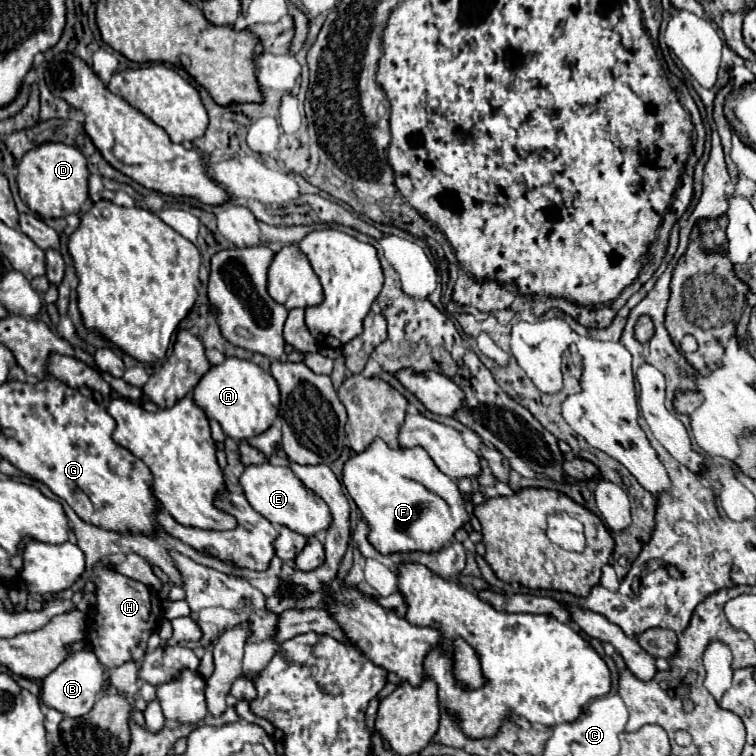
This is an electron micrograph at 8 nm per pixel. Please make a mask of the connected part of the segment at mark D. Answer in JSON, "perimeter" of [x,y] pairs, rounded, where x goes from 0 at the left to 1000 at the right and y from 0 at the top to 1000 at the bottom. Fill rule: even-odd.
{"perimeter":[[[61,188],[40,201],[24,217],[21,243],[29,267],[53,288],[85,288],[106,280],[106,272],[116,262],[116,222],[114,209],[98,193],[82,188]]]}

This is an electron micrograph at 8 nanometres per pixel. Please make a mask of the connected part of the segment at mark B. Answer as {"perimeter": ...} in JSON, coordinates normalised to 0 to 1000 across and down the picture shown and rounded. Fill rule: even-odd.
{"perimeter":[[[108,860],[103,865],[93,865],[90,873],[85,873],[74,886],[69,886],[56,899],[53,921],[56,921],[56,929],[63,937],[77,939],[87,950],[101,950],[101,947],[111,947],[122,939],[127,923],[132,921],[132,915],[138,910],[138,899],[140,899],[138,884],[132,881],[124,862],[122,860]]]}

